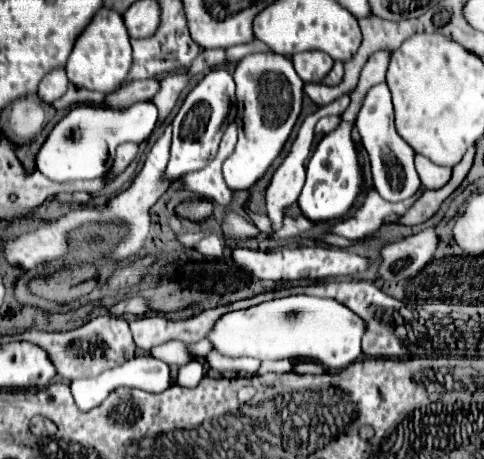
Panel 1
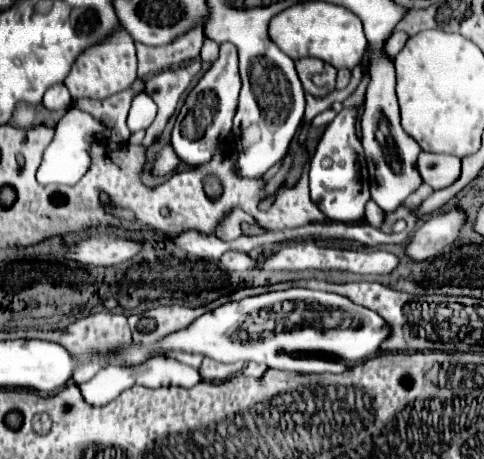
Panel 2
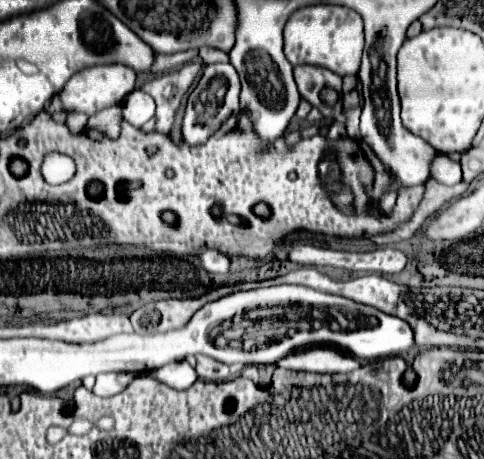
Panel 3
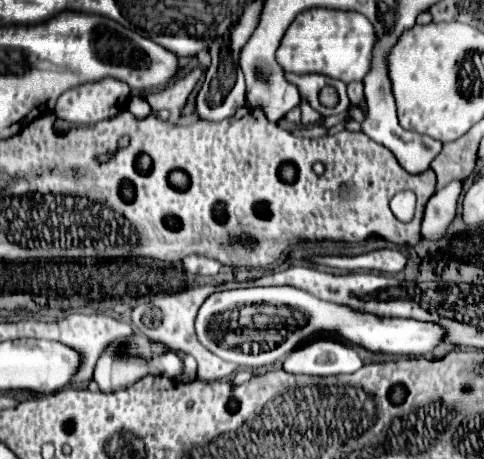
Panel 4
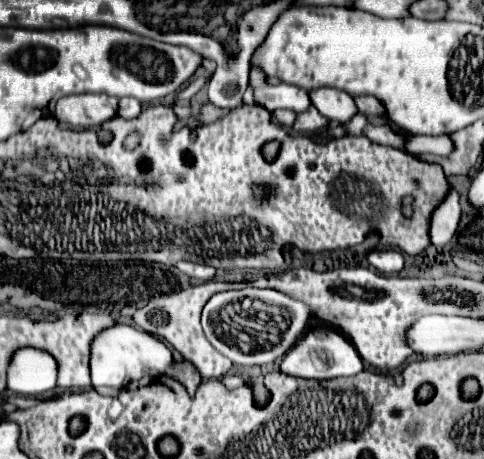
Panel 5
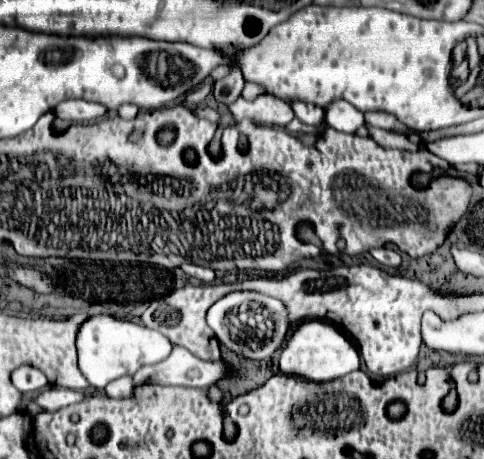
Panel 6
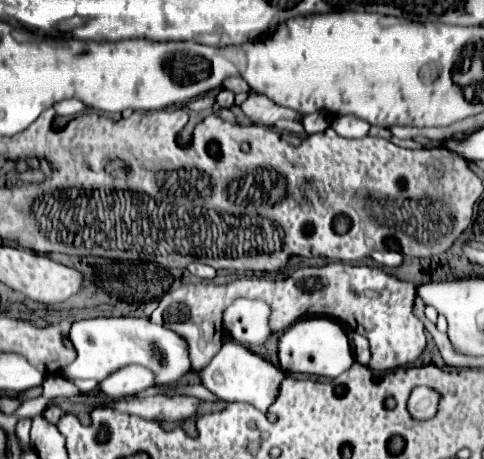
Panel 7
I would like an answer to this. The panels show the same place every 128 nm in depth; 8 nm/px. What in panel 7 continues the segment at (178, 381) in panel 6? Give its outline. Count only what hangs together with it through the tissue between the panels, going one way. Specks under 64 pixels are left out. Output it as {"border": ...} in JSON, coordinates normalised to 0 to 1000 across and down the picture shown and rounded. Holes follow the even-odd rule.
{"border":[[[467,745],[459,763],[434,784],[421,806],[409,806],[413,837],[430,845],[442,863],[450,863],[463,876],[512,876],[529,885],[533,893],[550,893],[554,880],[570,871],[579,832],[587,828],[587,810],[558,793],[554,784],[521,771],[508,763],[500,749],[488,745]],[[260,797],[260,802],[236,810],[231,819],[223,819],[207,837],[207,850],[215,850],[223,863],[236,863],[236,867],[260,867],[260,863],[277,863],[293,850],[306,850],[318,837],[322,837],[322,819],[314,819],[314,810],[306,802]]]}

